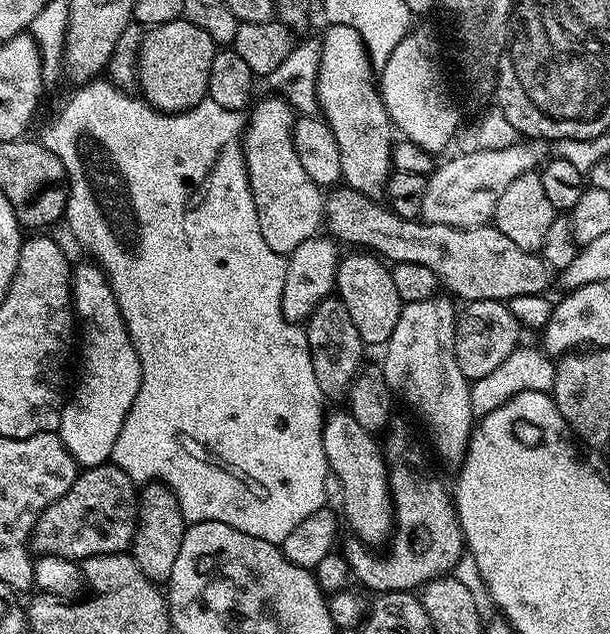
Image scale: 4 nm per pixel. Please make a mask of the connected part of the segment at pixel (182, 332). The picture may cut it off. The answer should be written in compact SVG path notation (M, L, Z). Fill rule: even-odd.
M95 78L81 86L75 87L73 90L75 91L74 97L72 97L71 100L64 101L62 109L43 126L40 142L45 148L52 150L52 154L56 154L56 158L60 158L60 162L64 162L66 182L70 189L68 202L66 203L64 224L70 227L71 234L95 256L91 257L96 261L98 267L106 271L108 282L112 286L112 290L118 299L120 314L124 318L128 334L132 338L132 342L138 351L140 370L142 371L140 390L136 394L136 398L124 418L124 426L120 426L120 434L116 438L112 463L120 470L124 470L124 474L128 474L128 478L134 481L135 485L141 486L151 482L161 482L168 485L176 494L178 506L182 511L182 517L190 524L199 524L200 522L224 522L224 526L232 526L252 538L260 538L269 544L281 545L282 540L287 538L288 534L291 534L292 530L294 530L300 522L303 522L304 519L320 510L327 503L326 480L328 481L328 477L330 476L330 467L326 461L324 442L322 441L322 422L324 419L322 404L324 405L324 397L319 384L316 383L316 370L312 370L312 354L308 350L306 329L301 323L291 322L282 317L282 295L284 294L284 274L286 273L287 257L283 255L283 253L269 251L264 242L264 238L258 234L258 219L256 218L254 199L252 198L250 183L248 182L244 154L242 153L242 134L246 127L247 117L243 115L242 112L224 110L224 106L216 106L216 102L212 102L208 98L201 100L196 107L190 108L186 112L159 112L150 104L146 103L145 100L139 98L137 95L122 91L122 89L117 88L115 84L110 83L109 79L106 78Z

